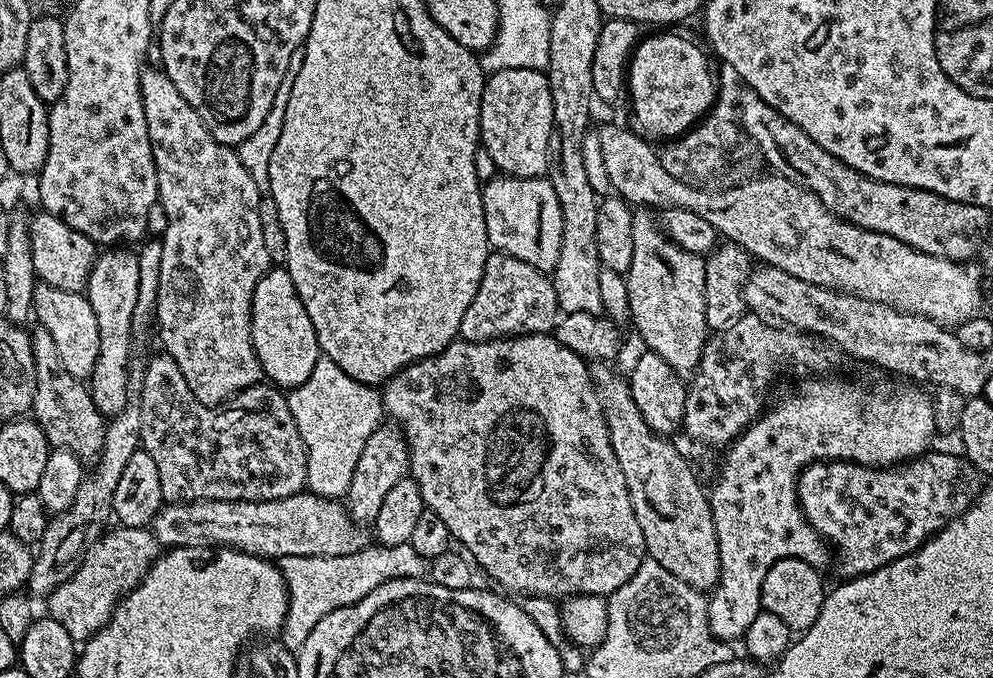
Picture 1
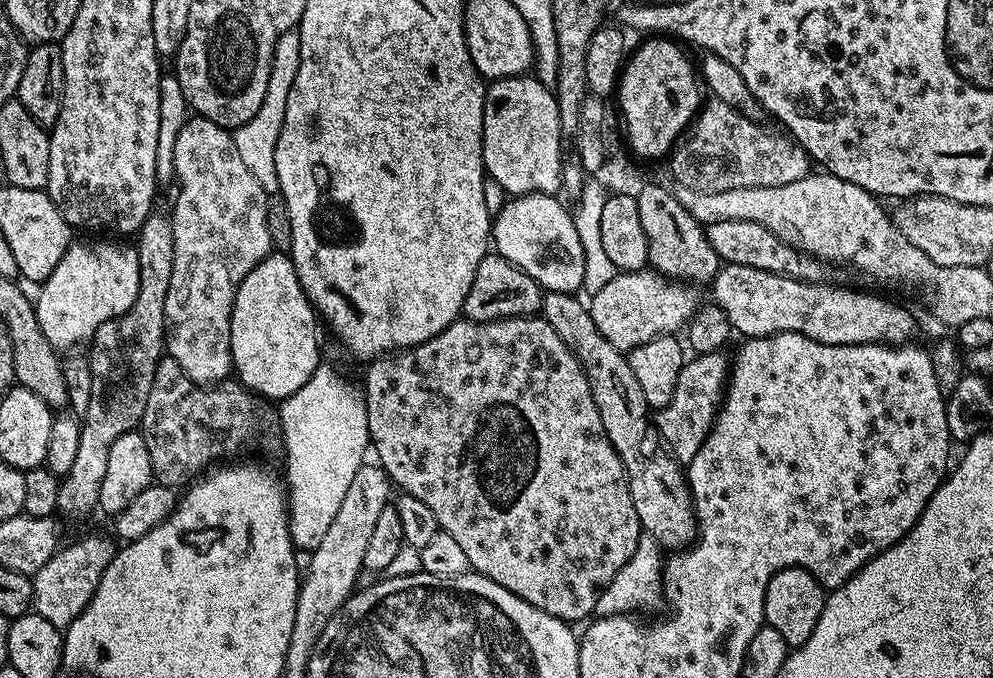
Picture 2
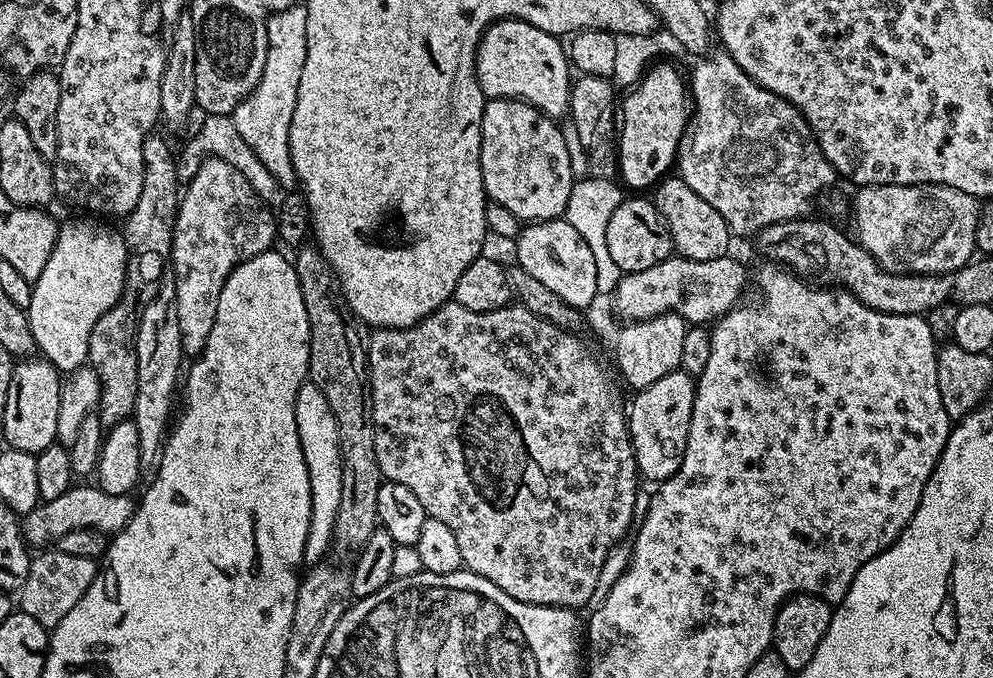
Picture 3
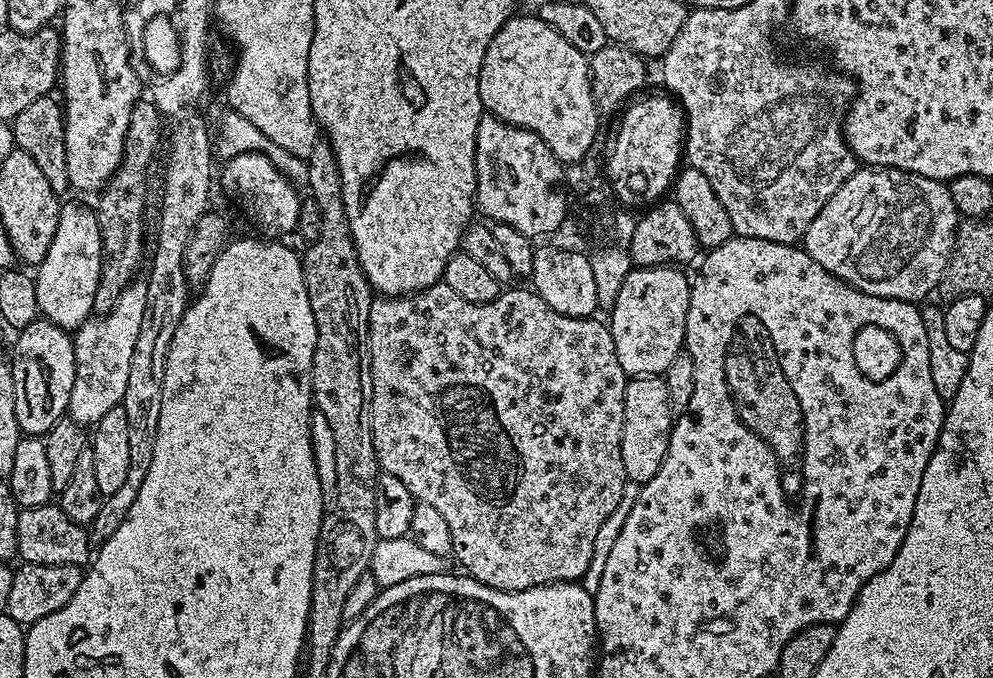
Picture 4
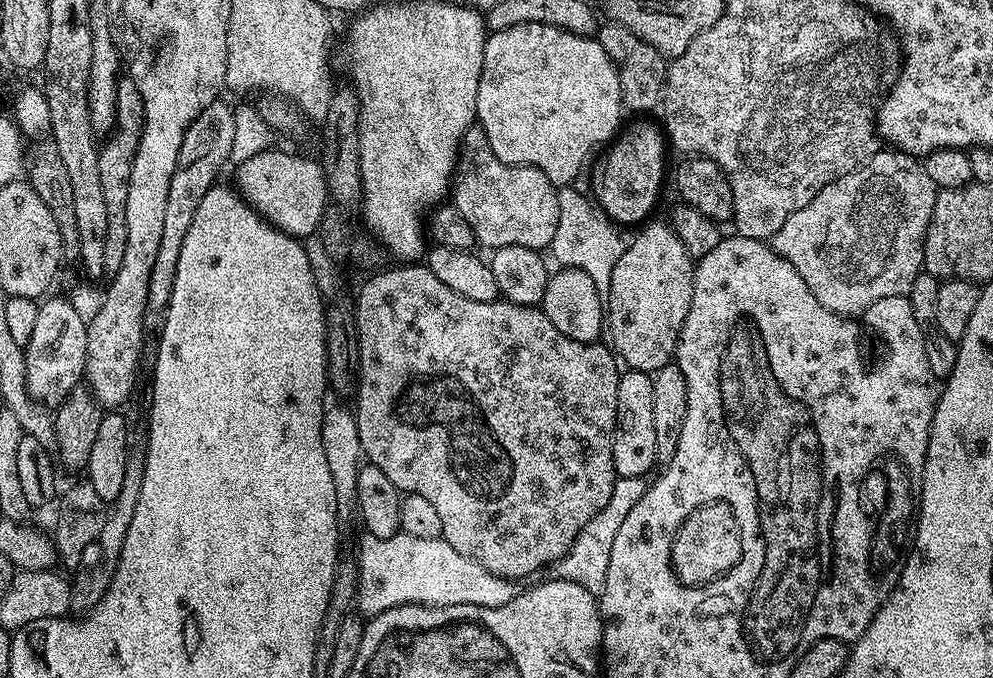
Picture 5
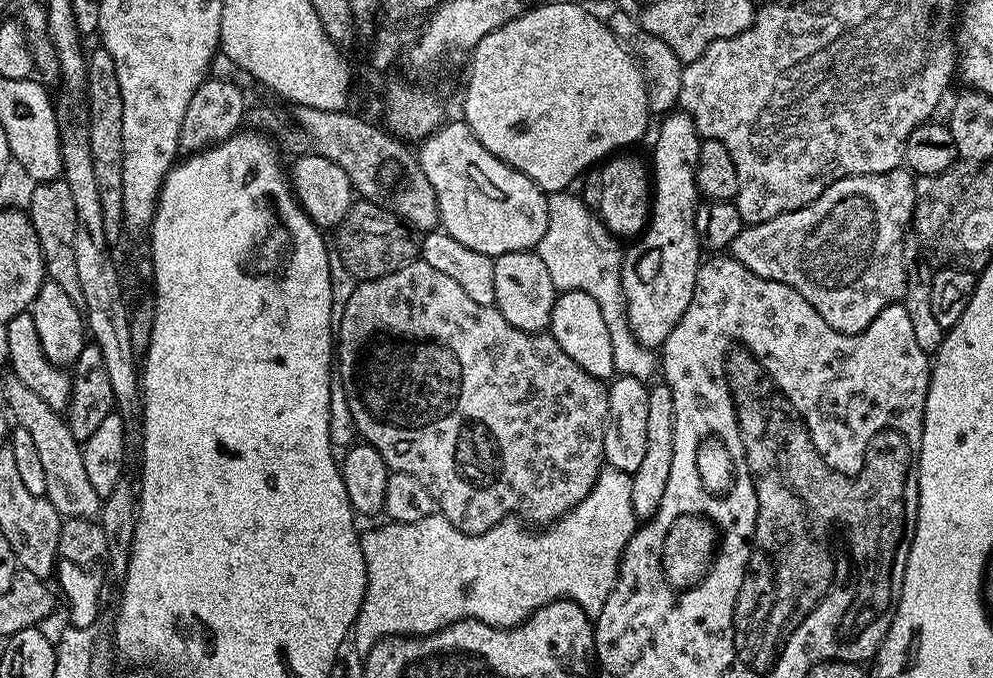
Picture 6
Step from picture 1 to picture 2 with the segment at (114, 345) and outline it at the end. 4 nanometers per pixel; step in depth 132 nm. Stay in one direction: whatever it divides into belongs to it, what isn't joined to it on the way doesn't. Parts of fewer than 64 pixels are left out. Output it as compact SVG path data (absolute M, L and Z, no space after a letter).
M84 238L79 242L73 242L68 245L66 254L62 254L62 262L58 262L58 266L54 266L54 274L50 274L50 278L39 285L37 296L34 296L34 303L36 306L36 317L38 318L38 326L42 326L42 334L46 334L46 338L53 346L59 345L60 332L68 332L72 328L72 320L89 320L92 326L106 322L110 318L118 318L122 314L126 314L126 310L130 310L130 306L134 306L134 298L138 298L138 282L140 275L138 274L138 254L135 247L128 242L117 242L112 238Z

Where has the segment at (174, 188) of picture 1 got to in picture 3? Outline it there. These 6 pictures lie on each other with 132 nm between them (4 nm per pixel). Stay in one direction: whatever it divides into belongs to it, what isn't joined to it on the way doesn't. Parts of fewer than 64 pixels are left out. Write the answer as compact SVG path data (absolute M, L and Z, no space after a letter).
M209 156L201 159L197 172L183 189L180 206L176 210L176 225L172 227L170 276L176 282L178 330L182 330L182 350L185 357L199 356L206 346L206 338L210 338L210 329L214 326L214 314L218 314L218 294L222 294L226 278L230 278L230 274L242 262L269 251L276 239L273 209L260 200L250 182L222 158Z

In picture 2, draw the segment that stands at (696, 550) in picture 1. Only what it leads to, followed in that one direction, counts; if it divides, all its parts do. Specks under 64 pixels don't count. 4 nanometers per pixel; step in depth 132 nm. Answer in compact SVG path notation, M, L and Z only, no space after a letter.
M544 292L539 315L547 324L554 326L554 334L566 342L582 366L590 394L602 418L602 426L624 463L630 498L634 502L634 510L638 510L641 529L651 535L661 549L683 550L698 535L696 509L692 506L685 469L679 460L665 451L659 439L648 440L650 409L646 398L642 398L642 386L638 386L638 378L634 378L634 370L630 370L627 355L602 338L602 330L598 330L594 322L591 307L585 301L583 304L580 298L571 292Z

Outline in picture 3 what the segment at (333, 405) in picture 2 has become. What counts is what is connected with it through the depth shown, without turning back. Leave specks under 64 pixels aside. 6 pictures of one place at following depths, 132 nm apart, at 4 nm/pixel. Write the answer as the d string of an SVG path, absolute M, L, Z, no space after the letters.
M310 382L304 383L296 395L294 414L298 422L298 438L302 442L302 458L306 458L306 470L310 474L310 530L306 534L304 547L304 564L315 566L329 555L334 534L334 518L338 518L338 505L342 498L342 454L338 446L338 426L334 418L334 410L330 410L330 402L326 402L322 390Z

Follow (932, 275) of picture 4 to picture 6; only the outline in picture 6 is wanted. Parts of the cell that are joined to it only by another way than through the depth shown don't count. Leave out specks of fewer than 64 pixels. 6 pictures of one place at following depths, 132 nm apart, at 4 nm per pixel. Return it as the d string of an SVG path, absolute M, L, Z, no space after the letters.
M901 166L882 174L843 176L838 182L834 182L829 188L822 190L822 194L818 194L818 198L814 198L814 202L810 202L798 210L790 210L786 214L778 214L778 218L770 218L770 222L749 224L744 227L738 234L738 238L734 238L730 254L738 262L742 262L742 266L746 266L746 270L758 274L758 278L782 282L786 286L798 290L798 294L802 294L802 298L806 298L806 302L810 302L810 306L814 306L814 310L818 310L818 314L822 314L822 318L826 318L826 322L834 330L839 332L861 332L866 330L866 326L870 326L870 322L874 322L874 318L878 314L882 314L882 310L886 310L886 306L904 299L904 291L906 290L904 237L909 235L910 232L915 201L916 182L913 173L909 172L907 167Z

